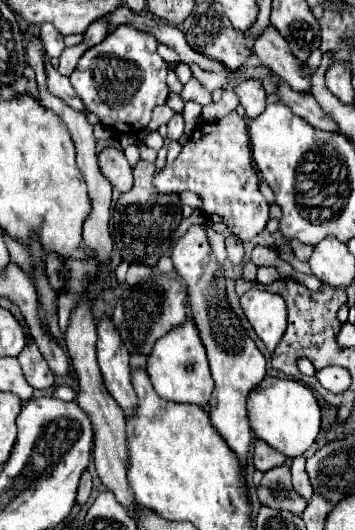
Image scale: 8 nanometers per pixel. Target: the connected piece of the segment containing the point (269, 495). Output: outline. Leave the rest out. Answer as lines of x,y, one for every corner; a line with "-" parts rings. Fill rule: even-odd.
287,466
271,468
261,480
257,488
257,496
259,496
259,502
265,506
289,510
295,514
301,514
307,506
303,504
303,498
297,492
293,492
293,498
291,498
291,474

